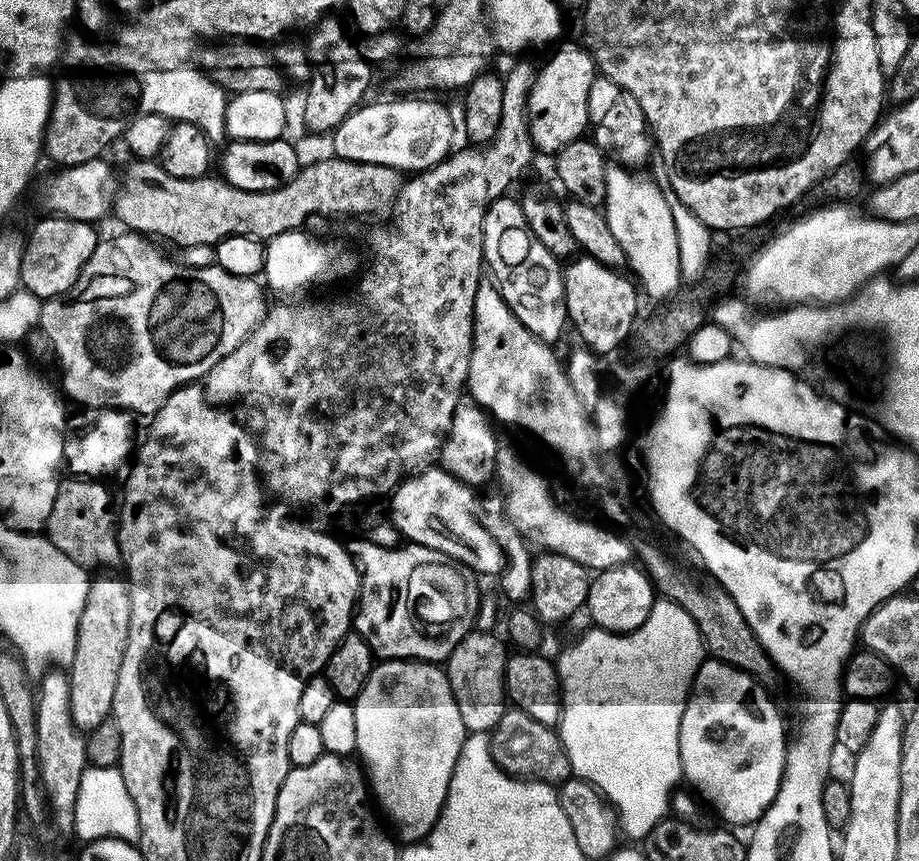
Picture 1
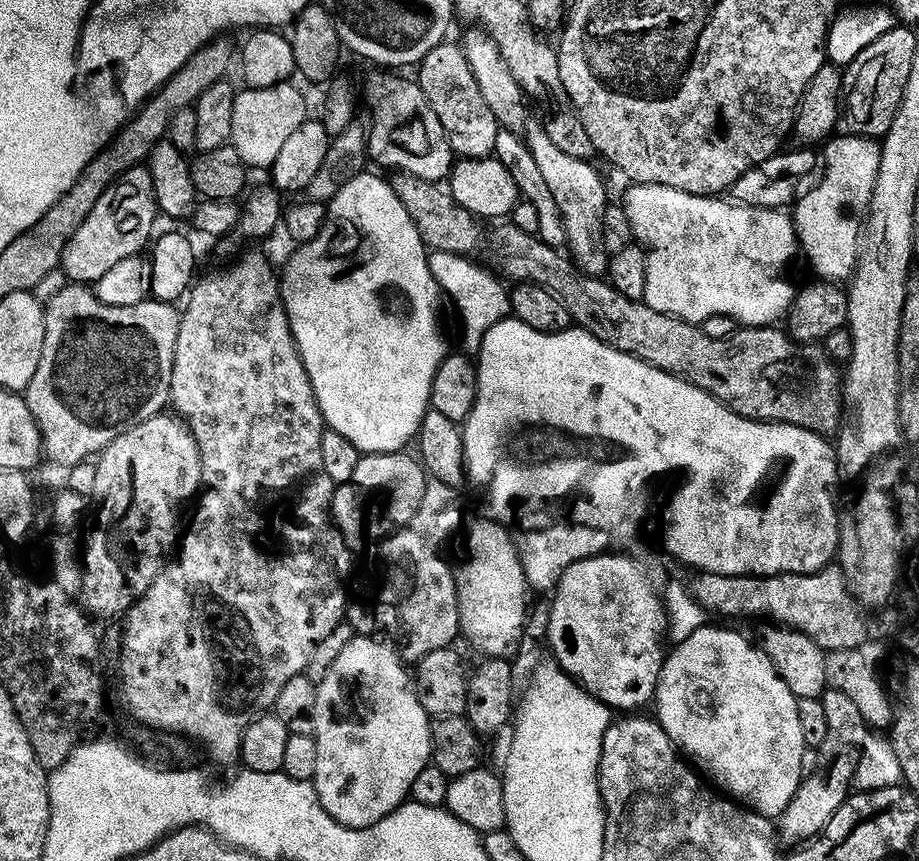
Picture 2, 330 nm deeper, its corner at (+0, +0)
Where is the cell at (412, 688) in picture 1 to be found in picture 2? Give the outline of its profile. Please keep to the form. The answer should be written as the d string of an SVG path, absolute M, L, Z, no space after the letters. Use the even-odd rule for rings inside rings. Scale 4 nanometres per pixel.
M357 635L350 642L350 646L346 646L346 650L342 650L342 654L338 654L334 666L319 681L318 730L315 734L316 745L318 746L318 763L311 782L316 787L317 796L321 800L321 806L330 814L330 818L336 819L344 827L366 827L374 822L378 822L382 818L386 818L386 814L390 814L399 804L405 803L409 799L409 792L411 786L414 785L414 778L422 772L424 767L430 764L432 759L432 724L430 723L430 713L424 707L422 693L414 679L413 673L410 671L410 668L408 672L407 666L403 663L407 664L387 643L381 642L376 638Z

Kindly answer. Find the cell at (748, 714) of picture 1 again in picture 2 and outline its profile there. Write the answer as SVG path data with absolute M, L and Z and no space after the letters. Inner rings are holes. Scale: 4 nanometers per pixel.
M705 626L694 630L694 634L690 634L690 638L679 641L675 645L676 649L669 651L666 656L664 670L660 677L660 685L656 688L654 697L654 705L656 704L655 719L660 721L660 725L666 730L666 734L670 734L670 738L680 749L681 753L717 789L723 790L731 799L739 802L745 808L751 808L753 812L762 814L769 818L779 818L786 810L786 806L790 802L790 798L794 798L794 794L798 790L804 768L804 752L806 753L806 745L802 738L802 730L798 726L798 706L796 705L798 697L792 693L790 686L780 676L779 670L776 669L771 658L763 647L751 644L746 637L740 632L735 632L732 628L711 628Z

